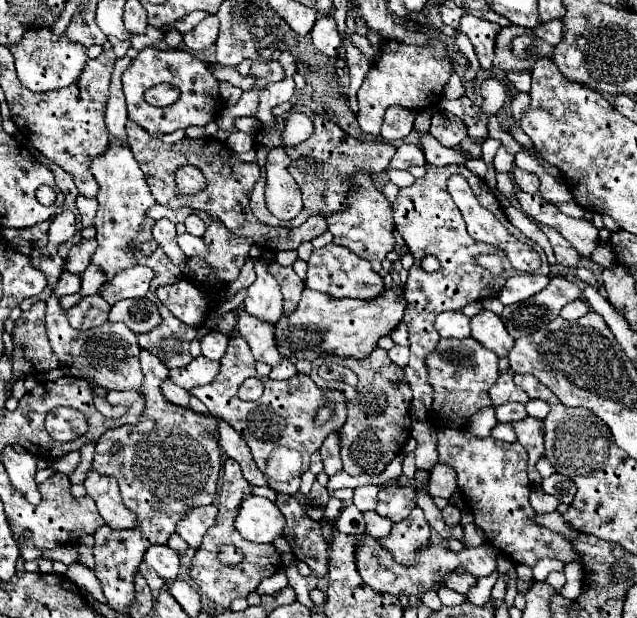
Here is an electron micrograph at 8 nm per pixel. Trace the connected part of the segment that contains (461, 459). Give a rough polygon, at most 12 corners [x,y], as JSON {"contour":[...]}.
{"contour":[[438,429],[474,523],[510,561],[578,557],[532,523],[520,443]]}

